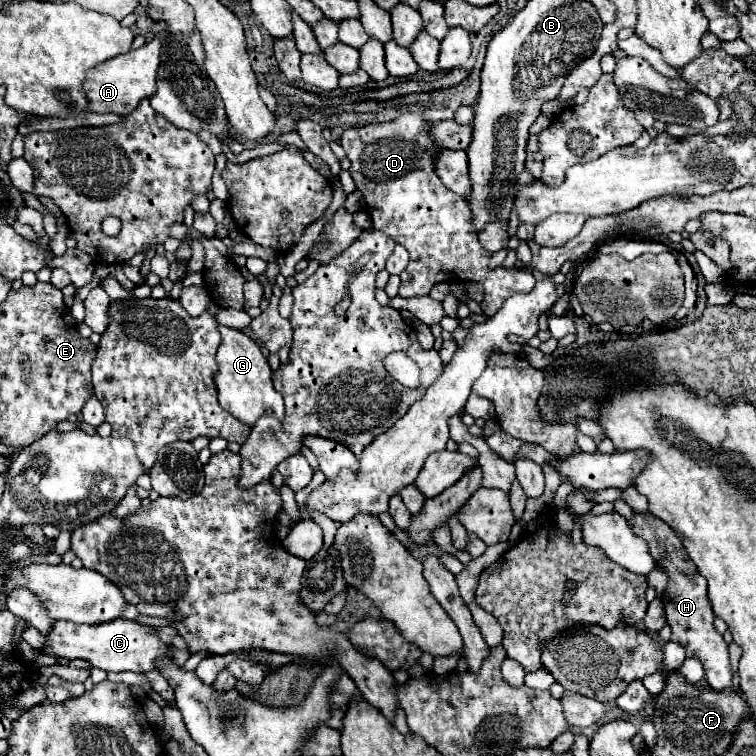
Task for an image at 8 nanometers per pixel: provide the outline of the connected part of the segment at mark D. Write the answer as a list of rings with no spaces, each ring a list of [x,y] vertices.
[[[406,112],[386,124],[348,128],[342,134],[342,148],[352,162],[348,172],[356,190],[364,196],[372,226],[402,244],[410,254],[410,264],[400,274],[402,298],[426,296],[438,282],[478,282],[484,286],[482,312],[494,316],[516,288],[518,292],[530,292],[536,280],[522,268],[488,268],[492,254],[480,246],[472,232],[472,212],[466,200],[444,188],[432,170],[432,160],[436,160],[440,148],[428,136],[430,126],[418,112]]]

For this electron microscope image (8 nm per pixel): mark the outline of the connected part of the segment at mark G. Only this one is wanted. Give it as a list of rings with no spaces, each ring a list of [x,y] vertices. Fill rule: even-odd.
[[[218,326],[218,330],[222,336],[222,342],[216,352],[218,372],[214,376],[214,382],[216,382],[220,406],[228,410],[232,416],[236,416],[238,420],[244,420],[248,426],[252,426],[264,414],[266,408],[272,408],[278,418],[284,418],[282,396],[272,386],[272,370],[260,346],[250,336],[246,336],[244,332],[236,328]]]

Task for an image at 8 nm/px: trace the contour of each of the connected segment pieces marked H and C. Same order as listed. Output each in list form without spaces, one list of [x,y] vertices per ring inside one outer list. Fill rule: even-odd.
[[[636,512],[628,520],[628,524],[632,526],[636,536],[642,536],[642,540],[646,540],[656,566],[660,566],[668,574],[668,586],[664,590],[664,608],[666,608],[668,626],[672,628],[672,640],[680,642],[686,648],[688,658],[694,656],[704,664],[706,682],[714,690],[724,690],[724,688],[732,686],[728,644],[716,632],[716,628],[712,624],[714,612],[712,612],[708,596],[706,596],[706,580],[704,580],[704,576],[698,574],[694,562],[686,554],[682,554],[682,552],[686,552],[682,546],[682,540],[676,536],[676,532],[668,524],[660,522],[660,518],[652,516],[650,512],[644,512],[644,514]]]
[[[56,620],[46,634],[46,642],[42,644],[40,652],[50,656],[62,656],[62,658],[80,658],[90,662],[94,668],[106,670],[106,672],[148,672],[152,670],[152,664],[160,660],[160,656],[170,656],[170,650],[160,642],[158,634],[150,626],[140,626],[132,620],[112,620],[108,624],[72,624]]]

